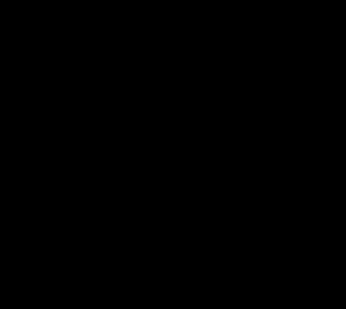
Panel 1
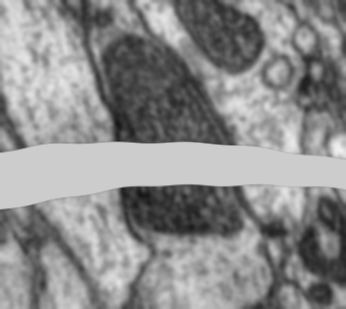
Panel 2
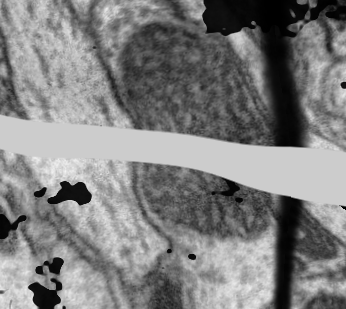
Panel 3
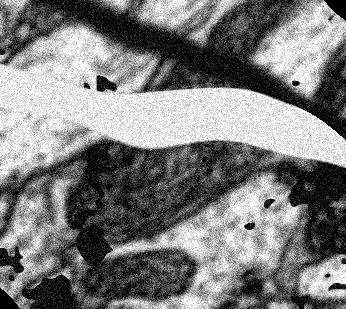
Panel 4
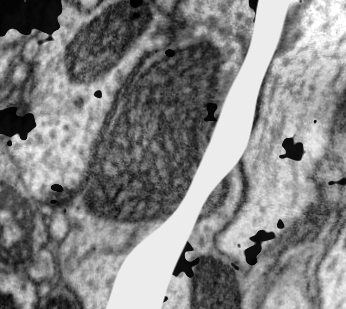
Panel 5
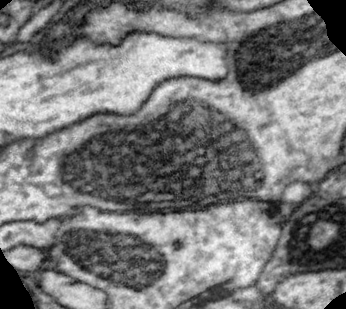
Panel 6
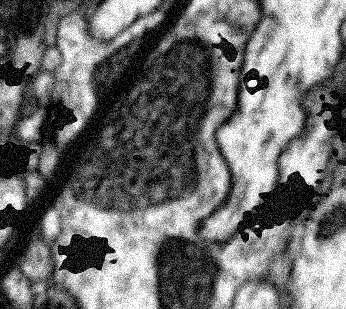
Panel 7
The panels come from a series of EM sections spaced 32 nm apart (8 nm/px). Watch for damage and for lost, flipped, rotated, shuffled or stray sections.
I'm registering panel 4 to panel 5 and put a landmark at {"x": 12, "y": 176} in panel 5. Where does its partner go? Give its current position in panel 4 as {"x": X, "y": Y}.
{"x": 299, "y": 241}

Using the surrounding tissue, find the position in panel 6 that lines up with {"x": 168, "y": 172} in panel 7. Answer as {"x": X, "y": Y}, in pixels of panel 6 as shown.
{"x": 191, "y": 124}

